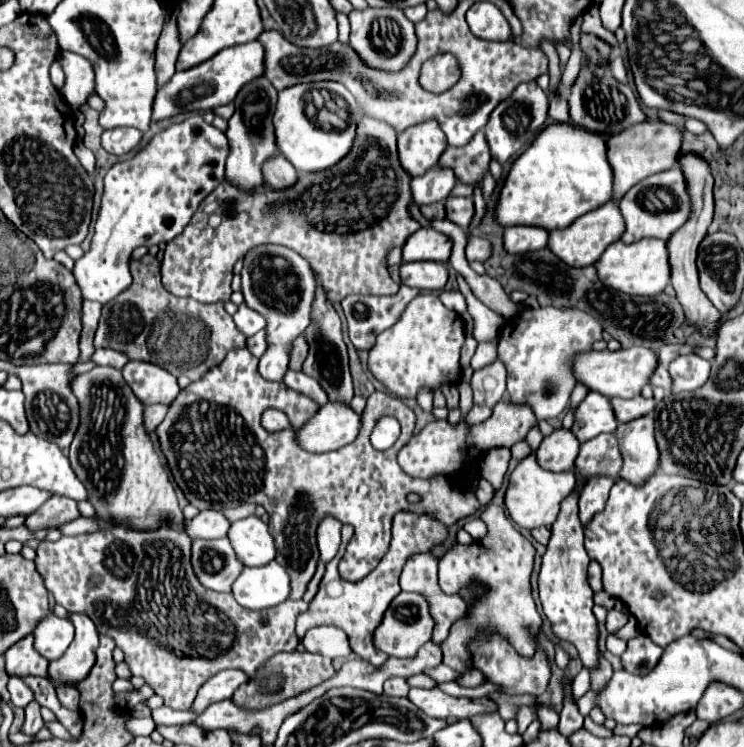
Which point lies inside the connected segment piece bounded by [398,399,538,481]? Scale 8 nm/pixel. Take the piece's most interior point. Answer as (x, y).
(439, 449)

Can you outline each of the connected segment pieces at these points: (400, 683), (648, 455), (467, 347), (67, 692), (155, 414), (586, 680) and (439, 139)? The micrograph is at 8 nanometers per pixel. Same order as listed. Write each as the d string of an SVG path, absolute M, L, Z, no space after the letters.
M390 677L386 683L384 683L384 693L390 695L390 697L406 697L408 695L408 681L406 679L400 679L400 677Z
M648 413L648 417L638 417L636 421L628 421L628 423L618 425L616 437L618 437L622 459L624 459L624 469L620 471L620 477L624 481L634 483L634 485L642 485L658 469L658 449L656 449L656 439L654 439L654 417Z
M466 337L466 343L462 347L462 357L460 357L462 369L468 369L470 367L470 359L474 355L474 351L476 351L476 345L478 345L478 341L474 337Z
M58 687L56 689L58 693L58 701L70 709L70 711L76 711L78 709L78 703L80 703L80 693L76 687Z
M148 405L144 409L144 427L148 433L152 433L162 423L166 411L168 411L166 405Z
M583 667L572 681L572 695L575 699L579 699L590 689L590 687L591 681L589 670Z
M436 121L412 125L398 135L400 163L414 177L424 175L428 169L436 167L436 161L446 147L448 141Z

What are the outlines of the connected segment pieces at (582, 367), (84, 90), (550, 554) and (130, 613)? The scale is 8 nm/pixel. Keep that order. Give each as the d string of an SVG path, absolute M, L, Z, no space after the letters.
M634 345L620 351L582 353L574 359L574 375L576 375L576 381L584 383L590 391L594 389L604 397L630 399L630 397L636 397L644 389L644 385L650 383L650 377L656 371L656 365L658 365L658 355L652 349Z
M60 51L58 59L66 73L66 81L60 89L60 93L70 107L78 109L82 103L86 103L86 97L94 91L92 65L86 57L80 57L80 55L68 53L68 51Z
M574 489L564 499L564 505L560 505L558 519L552 525L548 551L542 557L538 587L540 587L540 603L552 625L552 633L562 641L572 643L578 649L582 663L590 669L598 661L598 627L596 627L596 617L592 613L592 605L594 605L592 589L586 577L590 557L584 549L584 529L578 519L578 497L580 491Z
M110 527L100 533L62 537L58 541L40 541L36 549L36 567L46 589L66 611L82 611L96 623L96 629L112 637L122 649L132 675L138 675L164 699L170 709L186 711L192 707L198 689L218 671L244 669L254 677L256 669L268 657L280 651L294 651L298 637L294 633L296 617L306 611L306 601L284 601L272 609L252 611L236 603L232 593L204 589L190 565L190 537L180 529L160 527L156 531L134 531L130 527Z

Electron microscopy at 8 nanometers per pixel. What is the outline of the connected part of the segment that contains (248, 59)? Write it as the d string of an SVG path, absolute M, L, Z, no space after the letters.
M258 41L228 47L220 53L216 53L216 57L210 57L208 61L204 61L192 69L176 71L172 75L172 79L166 85L162 85L156 93L152 121L162 121L162 119L170 119L170 117L176 117L182 113L206 111L206 109L214 109L218 105L226 105L226 103L234 101L236 93L240 91L240 87L244 83L248 83L250 79L254 79L262 73L264 73L264 47Z

